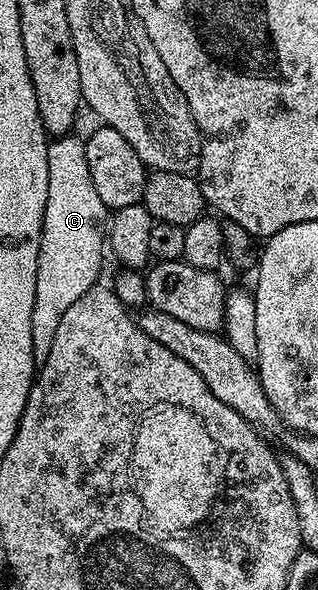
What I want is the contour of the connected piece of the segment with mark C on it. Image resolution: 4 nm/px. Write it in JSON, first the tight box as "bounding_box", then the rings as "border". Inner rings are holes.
{"bounding_box":[32,134,108,364],"border":[[[77,134],[59,135],[50,143],[48,149],[48,205],[44,209],[44,225],[42,226],[42,236],[40,237],[40,257],[38,258],[38,268],[36,269],[36,301],[32,305],[32,349],[34,350],[35,364],[41,363],[48,357],[48,349],[52,349],[52,337],[56,337],[56,329],[60,326],[60,321],[64,313],[73,305],[79,297],[84,297],[88,289],[92,289],[99,282],[98,274],[102,271],[102,247],[104,251],[104,232],[108,227],[108,208],[104,201],[100,201],[100,196],[96,193],[96,185],[92,185],[92,177],[88,173],[88,157],[86,156],[86,145],[81,138],[77,139]]]}

